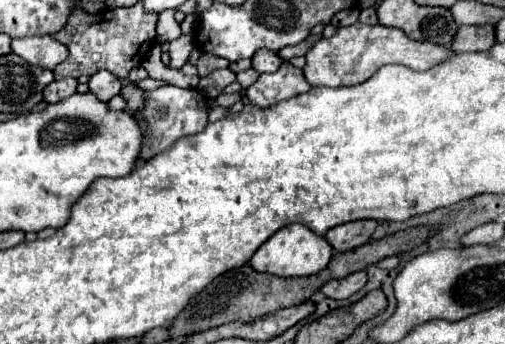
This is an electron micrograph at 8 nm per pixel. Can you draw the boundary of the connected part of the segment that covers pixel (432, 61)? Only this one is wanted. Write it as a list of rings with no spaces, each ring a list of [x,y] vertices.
[[[356,22],[340,28],[332,38],[318,40],[306,54],[304,76],[312,86],[356,86],[366,82],[386,64],[402,64],[412,70],[430,70],[450,58],[452,50],[432,42],[418,42],[404,34],[400,28],[388,28],[382,24],[366,26]]]

